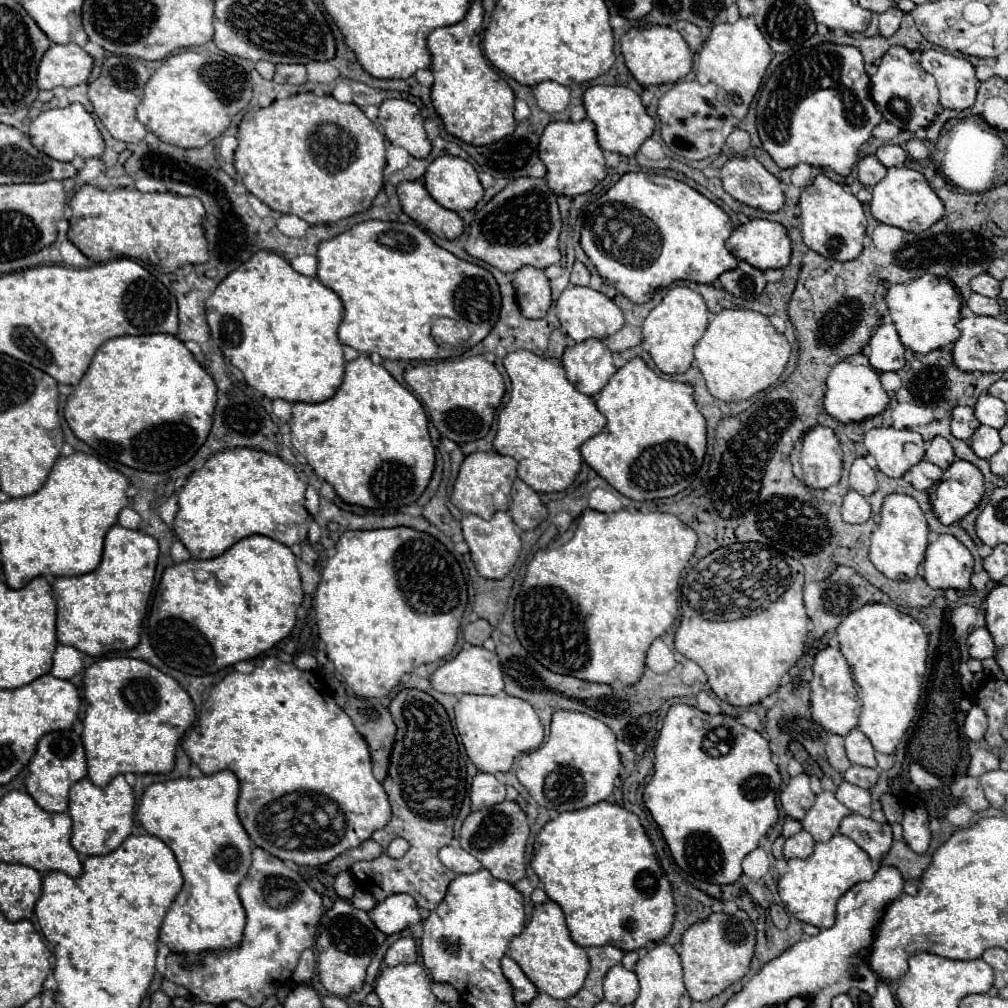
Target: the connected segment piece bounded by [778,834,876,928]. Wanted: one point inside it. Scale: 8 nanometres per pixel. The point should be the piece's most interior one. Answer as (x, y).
(810, 889)

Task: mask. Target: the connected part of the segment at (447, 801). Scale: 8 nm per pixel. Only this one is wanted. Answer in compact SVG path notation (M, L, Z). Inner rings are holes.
M404 688L390 702L388 710L398 726L388 776L382 782L390 796L392 820L382 830L376 830L372 838L384 848L392 838L406 838L410 850L400 860L392 860L382 852L370 862L362 860L352 864L352 872L356 874L360 888L370 892L378 902L404 892L410 894L420 908L434 910L444 900L448 886L456 876L440 862L438 850L452 840L452 826L466 796L466 762L460 754L444 706L430 694Z

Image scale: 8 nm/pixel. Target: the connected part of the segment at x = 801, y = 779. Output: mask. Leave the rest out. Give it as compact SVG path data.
M806 774L794 776L788 782L788 786L782 790L780 802L788 816L802 820L804 814L808 812L808 808L812 808L812 804L814 804L814 792L810 790L810 778Z

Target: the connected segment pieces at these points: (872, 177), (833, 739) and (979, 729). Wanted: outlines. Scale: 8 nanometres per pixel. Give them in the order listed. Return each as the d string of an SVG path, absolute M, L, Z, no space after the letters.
M874 154L870 156L864 156L860 162L858 162L858 180L864 184L864 186L874 186L878 184L884 176L886 176L888 168L884 168L884 164L880 164L880 160L876 160Z
M828 736L826 754L828 754L830 766L836 768L838 772L846 772L850 768L850 760L846 758L846 748L844 748L842 736Z
M974 704L974 706L970 708L970 712L966 714L964 734L966 734L970 740L974 740L974 742L982 740L984 734L986 734L986 714L984 714L984 710L982 710L980 706L976 706L976 704Z

